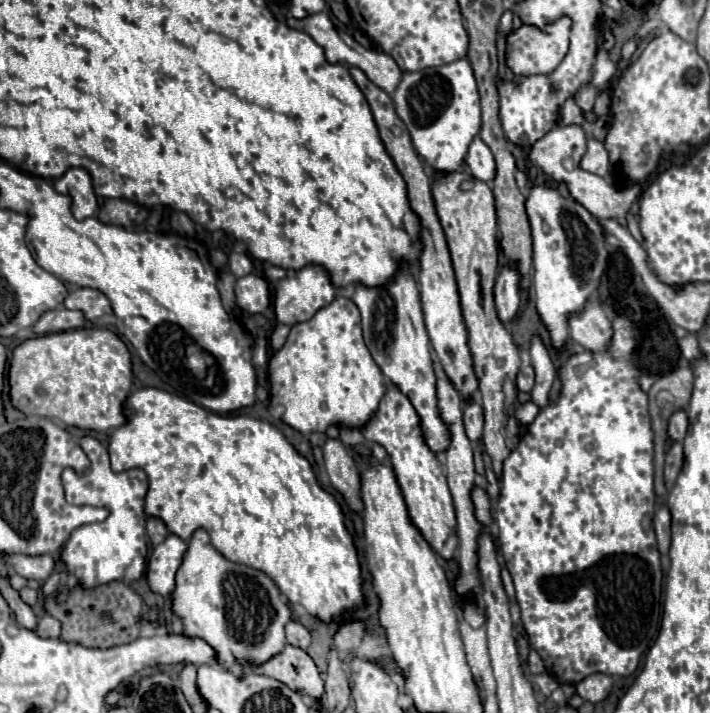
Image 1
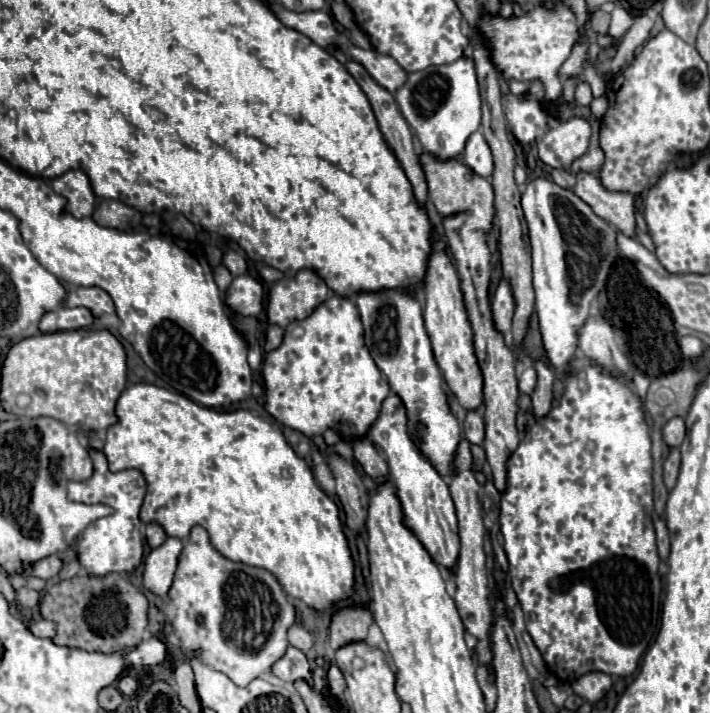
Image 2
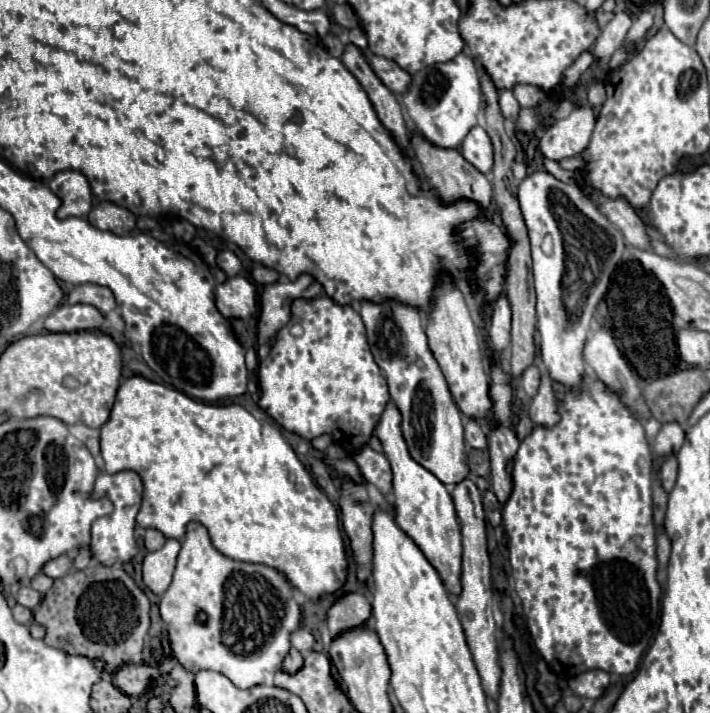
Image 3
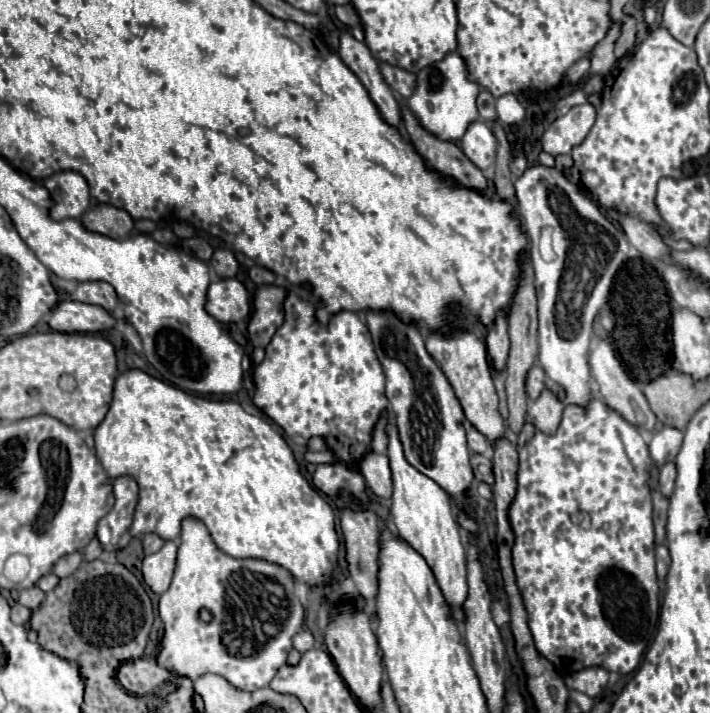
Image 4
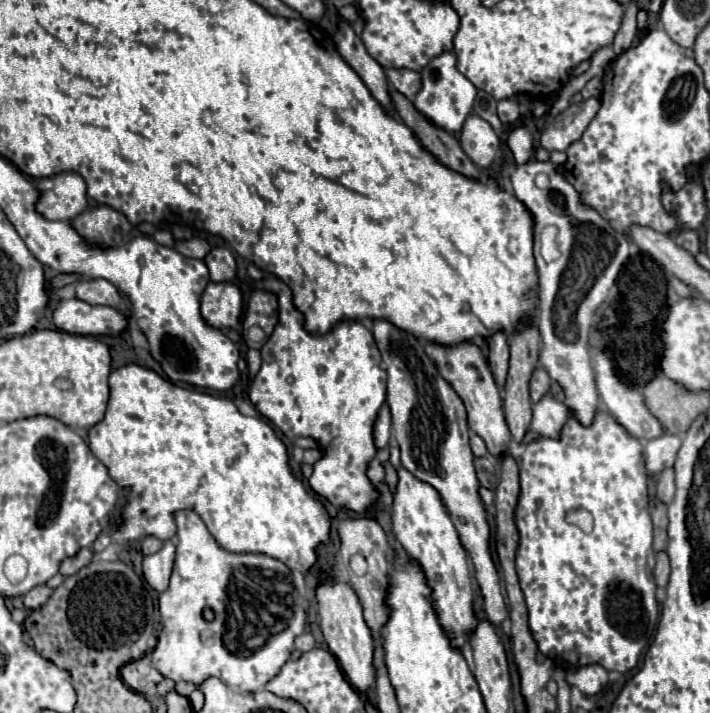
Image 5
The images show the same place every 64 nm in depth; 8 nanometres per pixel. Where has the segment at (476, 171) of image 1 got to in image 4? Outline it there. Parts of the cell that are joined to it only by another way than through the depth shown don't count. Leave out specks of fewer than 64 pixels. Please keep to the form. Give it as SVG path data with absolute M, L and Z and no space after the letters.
M476 120L468 126L466 134L460 138L460 148L480 170L486 170L496 160L498 142L490 126Z

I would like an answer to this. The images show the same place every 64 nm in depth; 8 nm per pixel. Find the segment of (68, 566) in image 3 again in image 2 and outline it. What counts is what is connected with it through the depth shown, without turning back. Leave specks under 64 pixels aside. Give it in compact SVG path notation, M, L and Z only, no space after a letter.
M48 556L30 568L30 576L38 576L44 580L52 580L62 570L62 560L58 556Z

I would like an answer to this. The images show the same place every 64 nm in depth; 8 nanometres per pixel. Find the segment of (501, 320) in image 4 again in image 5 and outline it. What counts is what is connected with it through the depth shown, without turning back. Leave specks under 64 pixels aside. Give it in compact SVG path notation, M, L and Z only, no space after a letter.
M496 332L488 340L490 352L488 352L488 364L494 374L494 380L500 388L504 388L506 374L508 374L508 338L502 332Z

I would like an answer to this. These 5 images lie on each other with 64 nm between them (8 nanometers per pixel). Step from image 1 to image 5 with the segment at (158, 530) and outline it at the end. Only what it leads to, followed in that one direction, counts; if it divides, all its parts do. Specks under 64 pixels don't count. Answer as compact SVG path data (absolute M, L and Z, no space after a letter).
M146 536L146 538L142 540L142 554L144 554L144 556L150 556L150 554L158 552L160 548L162 548L162 540L158 540L158 538L154 538L154 536Z

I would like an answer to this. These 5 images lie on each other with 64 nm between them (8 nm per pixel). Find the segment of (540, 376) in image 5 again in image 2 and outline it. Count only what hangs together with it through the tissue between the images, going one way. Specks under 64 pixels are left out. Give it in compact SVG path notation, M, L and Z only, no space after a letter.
M534 366L526 368L526 370L520 374L520 378L518 378L518 388L520 388L524 394L532 394L532 392L534 392L534 388L536 388L536 370L534 370Z

